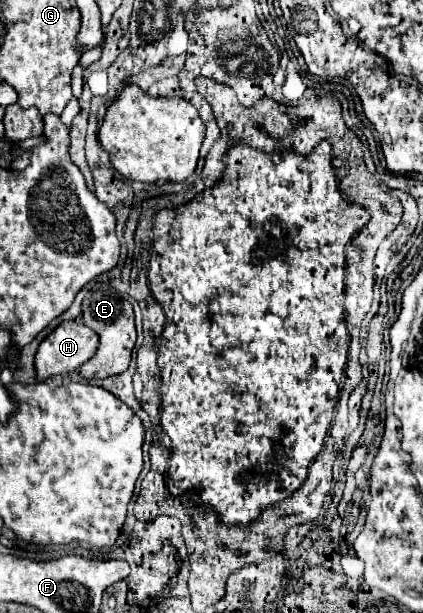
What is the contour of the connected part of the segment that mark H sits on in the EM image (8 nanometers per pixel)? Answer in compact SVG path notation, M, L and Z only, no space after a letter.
M78 320L62 322L36 352L36 380L68 374L88 362L98 348L98 336Z

